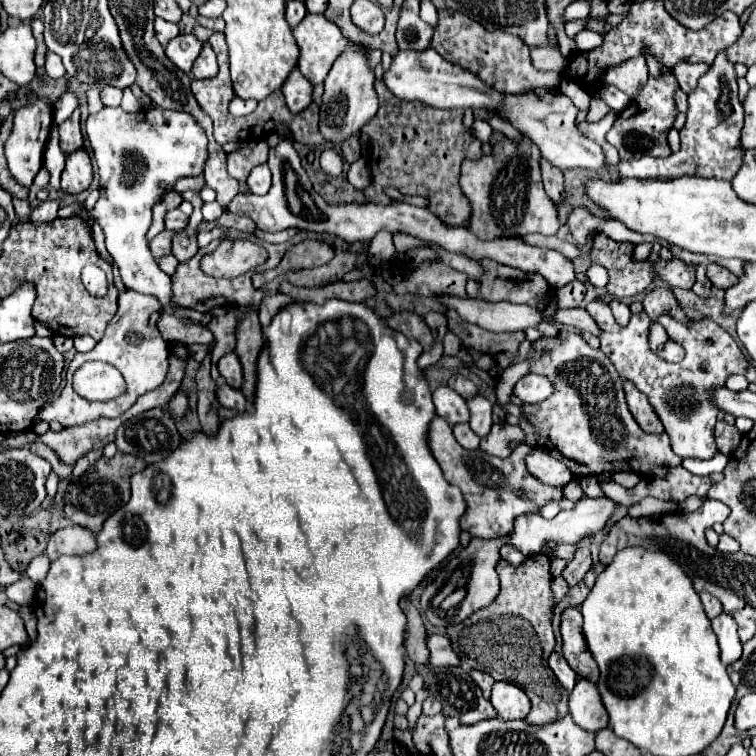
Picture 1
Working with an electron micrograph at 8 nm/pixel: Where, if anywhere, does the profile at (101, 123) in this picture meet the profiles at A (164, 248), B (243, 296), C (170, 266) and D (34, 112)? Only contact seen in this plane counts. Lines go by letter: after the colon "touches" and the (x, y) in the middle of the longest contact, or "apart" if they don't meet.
A: touches (151, 251)
B: touches (171, 292)
C: touches (162, 269)
D: apart

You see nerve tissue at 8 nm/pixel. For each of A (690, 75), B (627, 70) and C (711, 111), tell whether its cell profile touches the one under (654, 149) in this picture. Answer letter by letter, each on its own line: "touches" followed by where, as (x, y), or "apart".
A: touches (676, 78)
B: touches (640, 88)
C: touches (647, 155)

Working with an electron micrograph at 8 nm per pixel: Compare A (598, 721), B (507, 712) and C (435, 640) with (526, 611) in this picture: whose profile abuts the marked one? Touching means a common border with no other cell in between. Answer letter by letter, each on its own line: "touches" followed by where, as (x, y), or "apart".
A: touches (568, 702)
B: touches (521, 689)
C: touches (452, 645)

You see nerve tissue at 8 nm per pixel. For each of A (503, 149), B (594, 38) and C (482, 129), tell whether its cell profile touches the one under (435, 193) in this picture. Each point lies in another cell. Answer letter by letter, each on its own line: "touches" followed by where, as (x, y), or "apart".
A: touches (460, 185)
B: apart
C: touches (475, 135)

